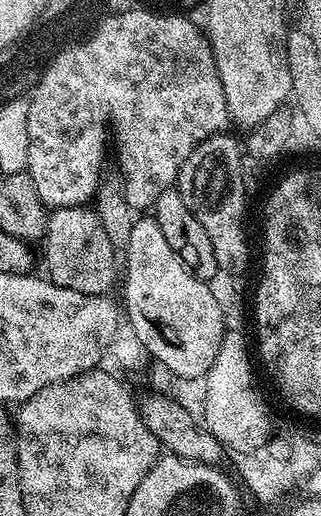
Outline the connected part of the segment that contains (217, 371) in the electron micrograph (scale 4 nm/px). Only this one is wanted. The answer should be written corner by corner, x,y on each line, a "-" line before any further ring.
232,333
228,340
222,341
222,347
218,347
218,355
214,355
214,363
202,381
204,384
203,424
209,433
213,433
220,440
225,450
236,455
251,453
252,446
259,445
268,431
264,409
261,409
260,401
257,401
256,394
252,391
247,369
248,362
245,360
240,336

